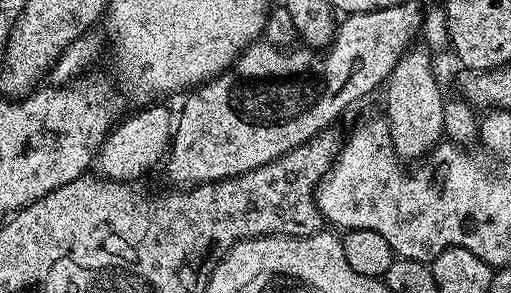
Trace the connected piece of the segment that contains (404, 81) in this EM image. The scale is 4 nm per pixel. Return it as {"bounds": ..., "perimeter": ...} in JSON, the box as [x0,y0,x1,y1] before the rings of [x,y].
{"bounds":[385,47,445,163],"perimeter":[[[412,47],[393,67],[385,82],[387,89],[387,126],[393,139],[395,154],[404,162],[415,163],[427,156],[444,136],[443,103],[445,93],[439,90],[439,81],[431,70],[432,54],[423,47]]]}

